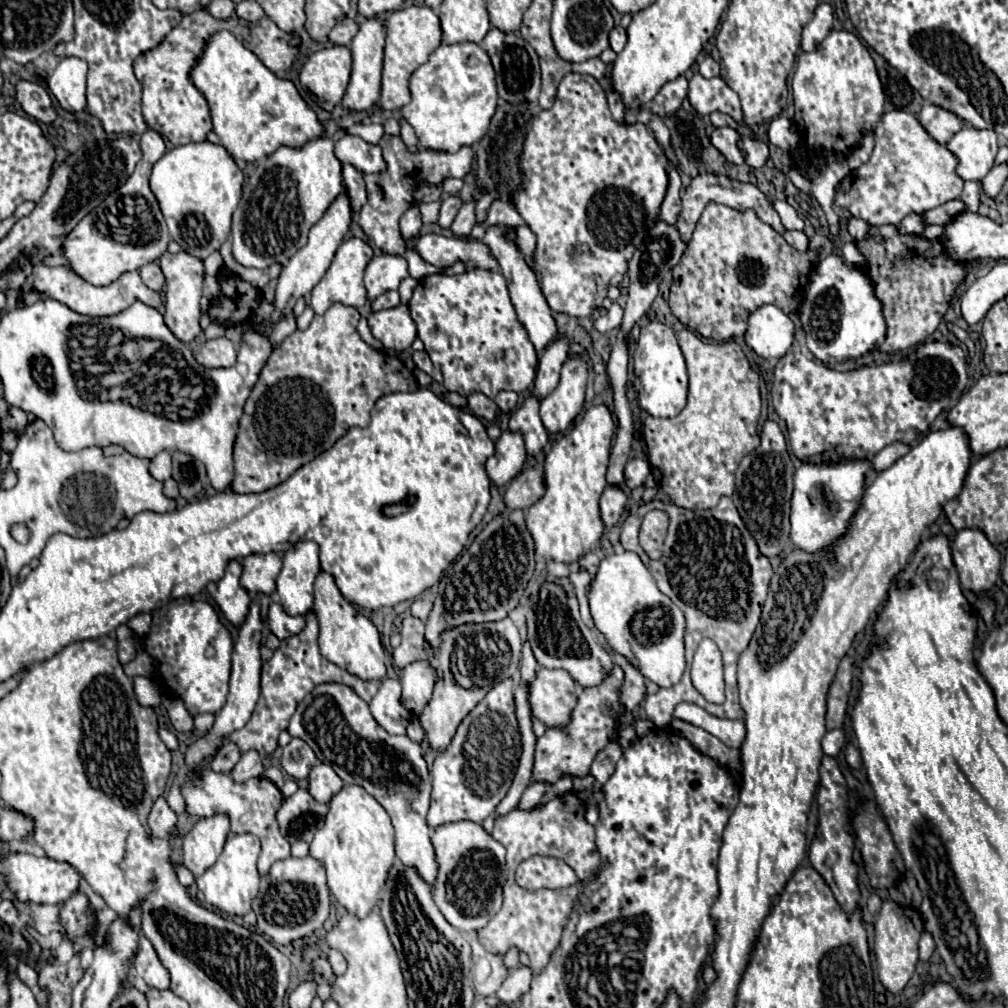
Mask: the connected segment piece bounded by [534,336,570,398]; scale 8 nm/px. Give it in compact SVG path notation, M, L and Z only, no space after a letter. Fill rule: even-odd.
M558 336L542 354L536 382L534 382L534 394L538 398L544 398L548 392L552 392L552 388L556 388L560 378L560 368L568 358L568 348L570 348L570 342L564 336Z

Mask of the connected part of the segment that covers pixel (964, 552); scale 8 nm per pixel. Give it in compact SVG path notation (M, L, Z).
M978 528L958 530L952 544L952 560L966 590L982 594L994 586L1000 574L1000 552Z

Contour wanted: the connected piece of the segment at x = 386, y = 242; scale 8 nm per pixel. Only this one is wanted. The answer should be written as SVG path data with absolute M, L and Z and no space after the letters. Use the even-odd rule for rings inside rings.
M384 134L382 140L378 142L378 146L382 148L386 170L376 172L376 174L364 174L368 202L360 210L358 226L364 230L364 234L382 252L404 256L408 260L408 264L410 264L410 276L414 280L422 280L422 278L426 278L430 274L444 272L444 270L440 270L440 268L424 262L420 256L416 256L416 252L412 252L412 250L406 248L406 244L404 244L404 240L400 236L400 230L398 230L398 220L400 220L400 216L408 208L412 208L416 204L414 192L424 182L440 186L446 178L464 178L472 170L472 162L474 162L472 148L464 146L464 148L460 148L454 154L450 154L450 152L434 152L434 150L426 150L426 148L420 148L418 152L410 152L406 148L406 144L402 142L400 136L390 136L390 134Z

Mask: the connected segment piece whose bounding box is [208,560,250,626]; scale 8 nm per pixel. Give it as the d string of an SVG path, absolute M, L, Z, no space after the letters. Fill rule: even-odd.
M232 560L226 566L224 578L220 578L216 584L208 584L210 596L216 600L222 614L234 626L240 626L244 622L250 606L250 594L246 592L246 588L240 586L240 574L242 574L240 562Z

